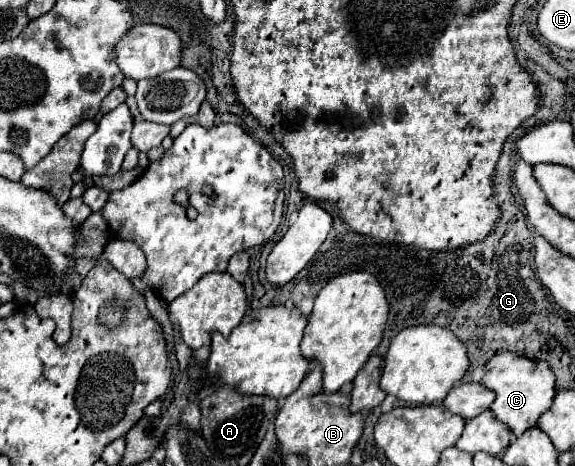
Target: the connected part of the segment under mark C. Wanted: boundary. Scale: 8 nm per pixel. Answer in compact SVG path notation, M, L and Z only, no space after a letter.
M498 353L484 365L482 383L496 393L496 401L490 405L490 411L510 427L510 431L520 437L526 429L534 427L538 417L552 407L554 373L546 361L534 361L516 353Z

